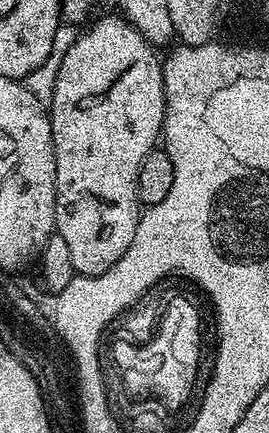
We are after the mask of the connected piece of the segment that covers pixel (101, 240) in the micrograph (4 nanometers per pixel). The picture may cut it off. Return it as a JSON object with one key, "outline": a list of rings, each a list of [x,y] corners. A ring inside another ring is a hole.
{"outline":[[[123,17],[100,18],[87,27],[88,31],[81,33],[76,42],[65,53],[61,68],[58,69],[57,82],[53,86],[53,96],[50,101],[50,121],[52,123],[52,147],[56,157],[56,229],[59,241],[70,248],[70,260],[73,271],[85,278],[93,278],[109,270],[130,248],[130,240],[134,240],[134,232],[140,223],[142,207],[136,198],[136,181],[142,160],[157,145],[164,128],[164,71],[161,59],[156,59],[157,51],[144,41],[144,37],[136,31]]]}

